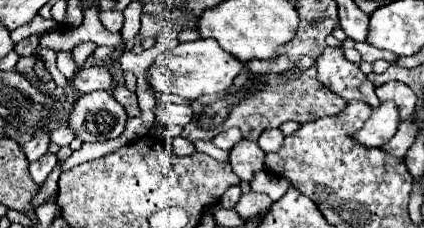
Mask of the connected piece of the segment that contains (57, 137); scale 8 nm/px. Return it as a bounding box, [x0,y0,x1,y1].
[51,125,75,147]

